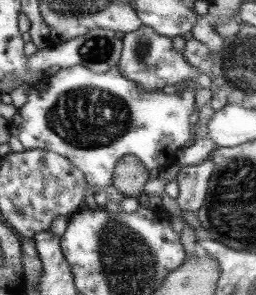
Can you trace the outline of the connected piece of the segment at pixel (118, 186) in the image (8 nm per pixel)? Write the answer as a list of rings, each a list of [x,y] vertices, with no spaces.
[[[132,155],[122,156],[113,168],[111,185],[120,194],[138,196],[146,191],[148,170],[138,158]]]

